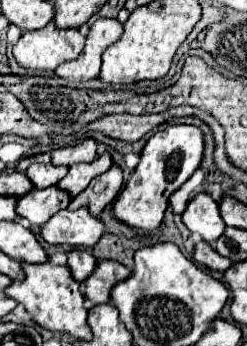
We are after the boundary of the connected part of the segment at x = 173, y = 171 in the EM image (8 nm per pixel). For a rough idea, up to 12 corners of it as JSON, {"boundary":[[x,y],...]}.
{"boundary":[[203,131],[149,137],[113,203],[135,229],[159,227],[169,195],[201,165]]}

